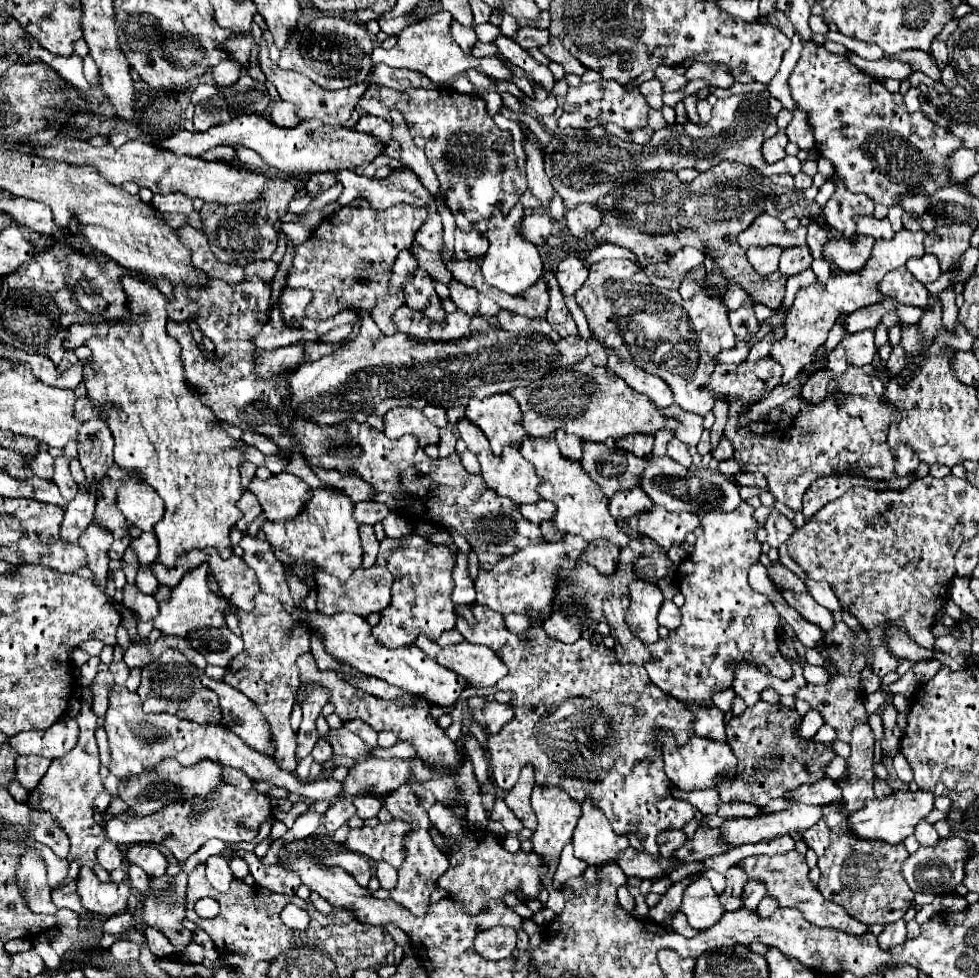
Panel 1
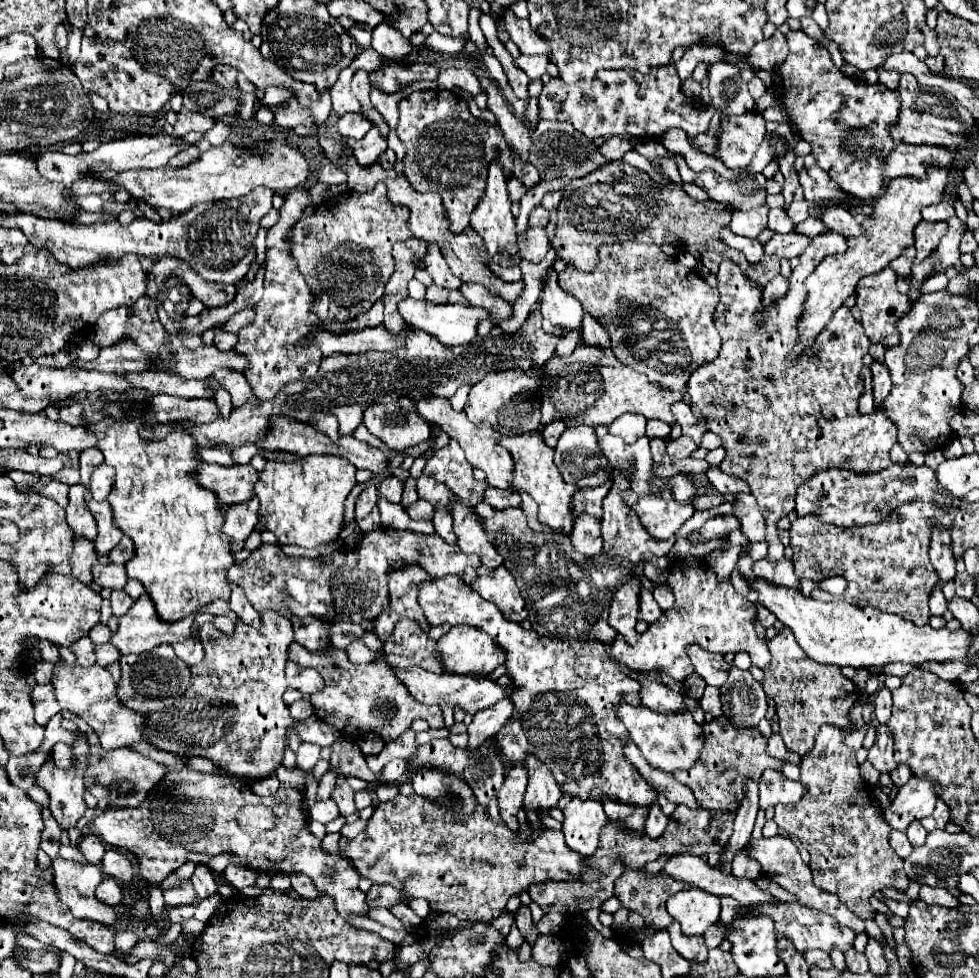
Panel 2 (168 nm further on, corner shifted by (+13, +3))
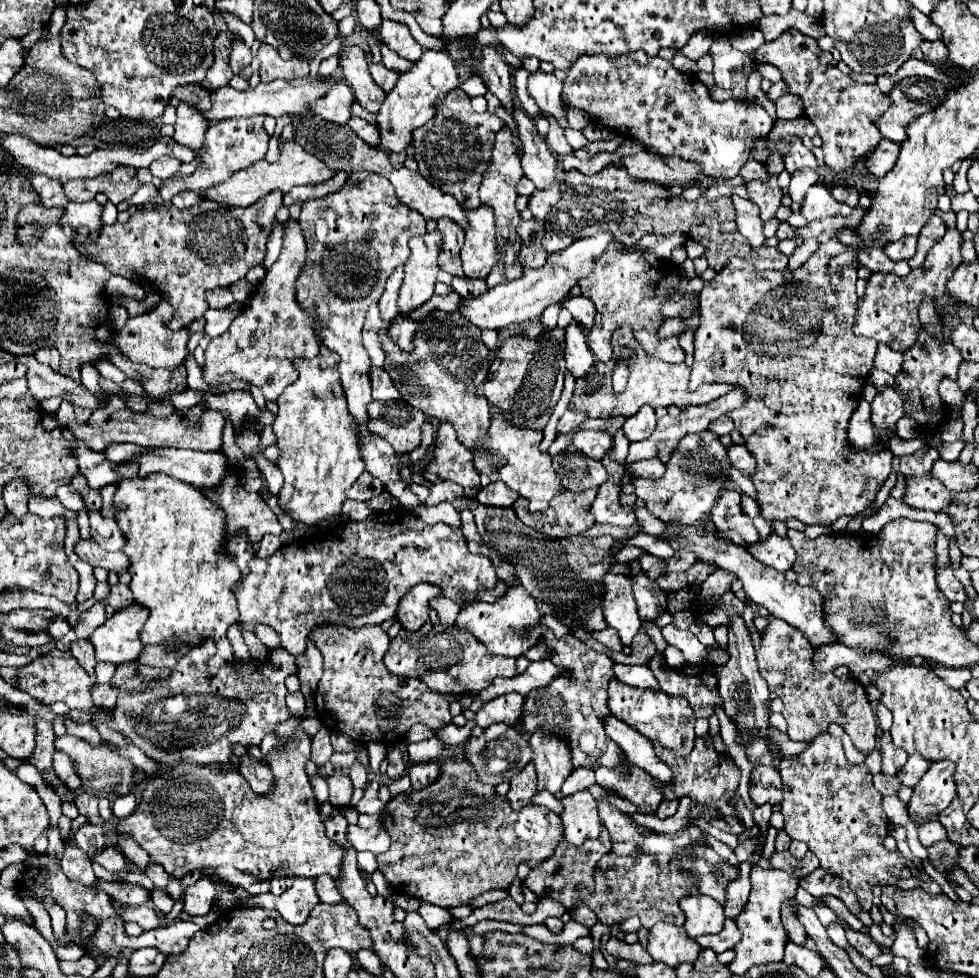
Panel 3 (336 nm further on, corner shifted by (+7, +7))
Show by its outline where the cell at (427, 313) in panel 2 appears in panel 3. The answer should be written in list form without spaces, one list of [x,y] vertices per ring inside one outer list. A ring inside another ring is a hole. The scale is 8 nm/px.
[[[599,232],[591,238],[579,238],[571,246],[567,246],[561,252],[549,254],[545,266],[541,268],[525,268],[523,276],[513,282],[503,282],[491,290],[487,290],[483,296],[473,300],[463,300],[461,314],[467,322],[475,324],[479,330],[501,330],[509,324],[521,324],[527,320],[539,320],[543,310],[551,304],[559,304],[571,286],[577,282],[579,276],[585,276],[591,272],[595,258],[601,256],[601,252],[607,248],[607,244],[613,238],[607,232]]]

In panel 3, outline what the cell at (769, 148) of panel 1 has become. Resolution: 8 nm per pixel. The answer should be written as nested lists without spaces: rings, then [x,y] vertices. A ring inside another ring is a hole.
[[[631,52],[631,56],[619,56],[615,60],[607,60],[605,56],[579,56],[577,62],[567,72],[563,82],[563,110],[579,108],[589,114],[597,124],[607,126],[619,136],[635,138],[643,142],[651,152],[661,156],[679,156],[689,162],[697,162],[703,166],[703,172],[711,178],[735,178],[743,164],[751,158],[751,150],[757,138],[763,138],[773,128],[773,118],[767,110],[751,100],[711,100],[707,88],[691,74],[683,74],[673,68],[671,62],[655,56],[649,58],[645,52]]]

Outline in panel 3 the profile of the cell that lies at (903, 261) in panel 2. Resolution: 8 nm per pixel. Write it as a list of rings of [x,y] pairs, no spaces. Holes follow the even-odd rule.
[[[905,236],[899,242],[891,242],[887,246],[887,250],[883,250],[891,260],[909,260],[915,254],[915,246],[917,246],[917,238],[913,236]]]

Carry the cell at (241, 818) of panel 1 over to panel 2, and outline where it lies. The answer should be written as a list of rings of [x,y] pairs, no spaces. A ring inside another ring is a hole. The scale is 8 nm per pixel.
[[[181,770],[181,772],[167,772],[165,778],[161,780],[163,784],[157,784],[155,792],[149,794],[139,808],[119,808],[119,810],[105,810],[97,814],[93,826],[101,834],[103,842],[115,848],[129,850],[139,858],[139,870],[141,878],[147,882],[161,886],[163,880],[175,872],[185,860],[189,852],[199,852],[199,854],[233,854],[231,864],[255,870],[259,874],[265,872],[275,872],[275,874],[307,874],[313,878],[317,890],[323,890],[327,896],[335,900],[337,912],[347,918],[349,914],[359,914],[367,916],[367,902],[365,902],[365,892],[359,890],[359,874],[353,868],[349,860],[345,860],[339,852],[327,852],[321,846],[321,840],[315,838],[309,832],[309,818],[305,812],[305,802],[303,802],[303,790],[295,786],[281,786],[277,794],[267,796],[267,798],[257,798],[249,786],[239,788],[241,780],[229,778],[229,776],[213,776],[213,774],[201,774],[193,770]],[[333,868],[335,872],[331,876],[325,876],[323,870]]]

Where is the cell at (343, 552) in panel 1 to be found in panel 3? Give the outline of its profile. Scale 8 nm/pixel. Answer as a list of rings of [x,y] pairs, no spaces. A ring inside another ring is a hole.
[[[321,348],[319,356],[311,360],[295,360],[295,368],[299,370],[299,380],[285,388],[283,396],[279,396],[279,412],[273,422],[273,432],[277,436],[275,446],[279,448],[279,460],[277,468],[283,474],[283,486],[277,494],[279,508],[289,514],[295,522],[305,526],[317,526],[325,520],[331,520],[341,514],[341,506],[347,500],[345,490],[353,486],[353,482],[365,472],[363,458],[359,454],[357,444],[357,428],[347,412],[347,402],[339,384],[339,372],[337,372],[339,356],[331,352],[329,348]]]

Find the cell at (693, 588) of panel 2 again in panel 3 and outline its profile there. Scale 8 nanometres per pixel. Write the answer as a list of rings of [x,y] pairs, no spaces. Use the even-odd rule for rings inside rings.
[[[605,628],[601,632],[593,632],[593,638],[601,644],[605,644],[611,652],[621,652],[623,650],[623,642],[619,640],[619,634],[615,632],[615,628]]]

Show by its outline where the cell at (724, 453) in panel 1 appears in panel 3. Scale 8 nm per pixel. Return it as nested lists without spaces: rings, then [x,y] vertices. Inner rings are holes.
[[[729,446],[727,448],[727,456],[729,456],[729,462],[739,468],[745,476],[751,476],[751,472],[755,470],[755,460],[751,458],[751,454],[747,452],[745,446]]]

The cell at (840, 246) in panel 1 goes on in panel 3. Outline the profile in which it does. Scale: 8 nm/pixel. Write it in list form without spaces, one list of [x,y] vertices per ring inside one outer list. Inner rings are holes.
[[[831,238],[829,242],[821,244],[817,248],[817,252],[797,270],[797,272],[759,272],[751,262],[747,262],[745,258],[731,258],[729,264],[717,272],[715,282],[707,282],[705,288],[699,292],[701,298],[701,326],[699,332],[695,332],[695,362],[693,362],[693,370],[691,370],[691,386],[699,386],[699,384],[711,384],[711,382],[727,382],[735,388],[743,388],[745,390],[745,402],[741,408],[731,410],[729,418],[735,422],[735,428],[741,432],[741,436],[745,438],[745,446],[747,450],[753,454],[755,458],[755,472],[751,476],[751,482],[755,484],[757,490],[757,504],[761,510],[761,516],[767,520],[767,524],[771,526],[771,532],[775,532],[773,524],[775,522],[783,522],[793,516],[793,518],[801,518],[807,520],[809,524],[825,524],[831,526],[837,518],[841,516],[855,516],[859,512],[863,512],[877,496],[879,488],[883,486],[883,482],[887,480],[887,476],[891,474],[891,450],[889,450],[889,440],[895,436],[893,430],[885,432],[881,436],[881,440],[885,442],[885,448],[879,454],[869,454],[867,450],[855,450],[855,446],[851,444],[849,436],[847,436],[847,424],[849,418],[853,416],[861,394],[863,394],[863,386],[869,378],[869,372],[873,370],[873,360],[877,354],[877,342],[875,340],[867,340],[863,342],[863,338],[853,334],[853,320],[855,318],[837,318],[833,316],[833,308],[839,306],[847,306],[847,308],[855,308],[857,304],[857,294],[855,294],[855,286],[841,286],[837,288],[837,294],[833,294],[831,286],[827,284],[827,260],[831,260],[831,256],[837,256],[839,252],[843,252],[845,244],[841,244],[837,238]]]

